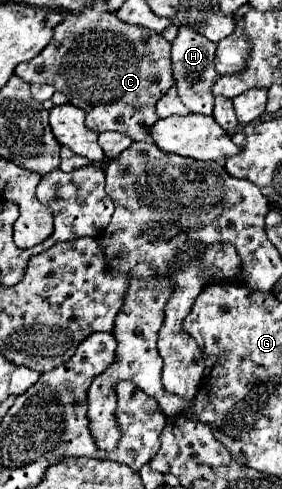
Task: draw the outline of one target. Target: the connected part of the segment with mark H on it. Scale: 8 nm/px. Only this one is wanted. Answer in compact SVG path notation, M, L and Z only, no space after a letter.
M180 25L178 35L172 41L172 69L174 69L178 97L192 113L212 115L214 95L210 95L210 87L218 77L218 73L214 71L214 51L216 51L216 45L188 25Z

